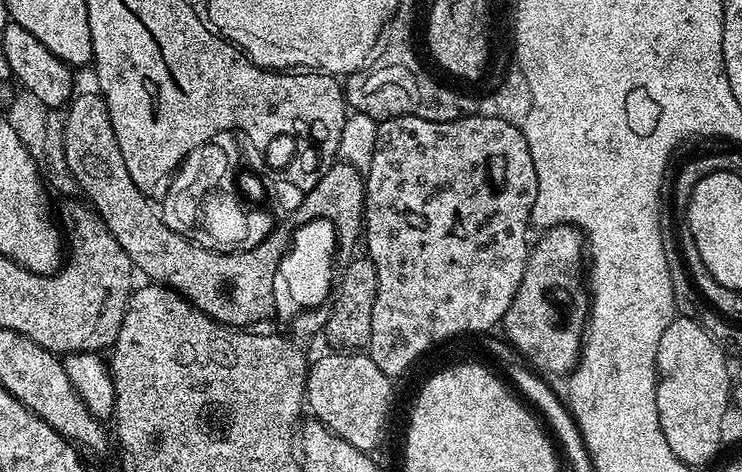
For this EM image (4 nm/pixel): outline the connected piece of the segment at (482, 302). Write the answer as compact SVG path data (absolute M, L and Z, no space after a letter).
M477 114L475 116L467 116L461 120L455 120L454 122L430 122L426 118L414 118L413 116L399 116L398 118L379 121L377 145L374 146L373 161L370 162L364 182L364 223L362 225L362 240L363 243L368 243L366 256L367 259L371 260L374 270L378 274L378 290L374 298L374 318L370 318L370 342L368 343L366 352L367 355L371 356L374 366L378 366L378 370L382 370L382 374L386 374L390 378L397 378L396 376L402 375L420 355L429 351L429 341L438 340L448 333L491 332L503 321L506 310L510 310L510 306L514 302L514 294L518 290L518 286L522 282L522 274L526 270L526 262L528 261L528 253L530 251L530 240L527 240L527 236L528 232L530 233L532 207L534 206L534 198L536 197L537 190L538 178L534 170L534 162L530 158L530 146L526 146L524 133L517 125L503 121L502 118L484 117Z

